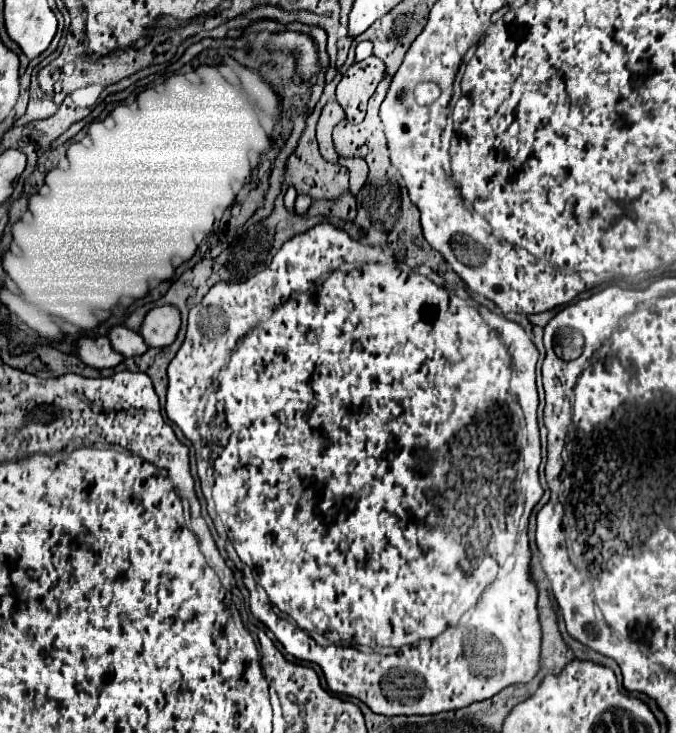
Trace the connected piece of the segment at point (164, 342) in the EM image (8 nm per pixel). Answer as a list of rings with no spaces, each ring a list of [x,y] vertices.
[[[160,306],[148,310],[140,326],[140,336],[150,348],[164,348],[176,340],[180,330],[180,312],[174,306]]]

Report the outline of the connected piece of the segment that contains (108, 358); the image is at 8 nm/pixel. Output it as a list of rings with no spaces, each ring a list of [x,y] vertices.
[[[80,336],[74,344],[76,356],[92,368],[114,368],[124,360],[122,354],[116,354],[108,342],[106,336],[90,338],[90,336]]]

